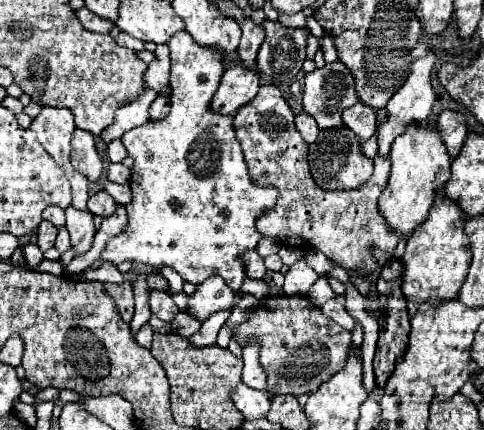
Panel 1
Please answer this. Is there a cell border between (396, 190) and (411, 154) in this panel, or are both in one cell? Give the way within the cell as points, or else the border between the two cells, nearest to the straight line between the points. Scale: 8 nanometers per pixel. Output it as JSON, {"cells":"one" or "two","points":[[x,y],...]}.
{"cells":"one","points":[[403,172]]}

